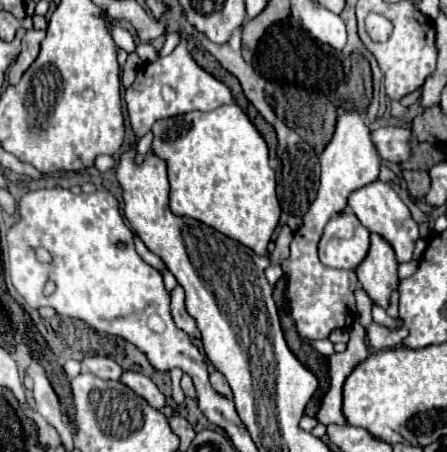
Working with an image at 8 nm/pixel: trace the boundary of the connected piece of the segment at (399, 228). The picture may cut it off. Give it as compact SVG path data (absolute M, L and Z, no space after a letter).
M376 180L376 182L352 192L348 198L348 206L352 208L352 212L358 216L358 220L362 222L362 226L368 232L380 234L392 246L398 262L412 260L412 250L418 240L418 224L412 220L410 210L406 208L406 204L400 200L400 196L394 192L394 188L390 184Z

